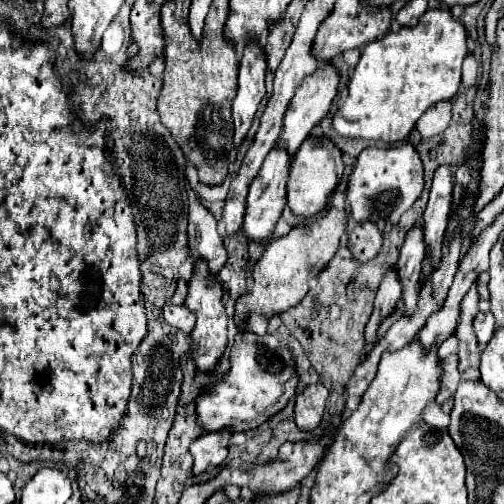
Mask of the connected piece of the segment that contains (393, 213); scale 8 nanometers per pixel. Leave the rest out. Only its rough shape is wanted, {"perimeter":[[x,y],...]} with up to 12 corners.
{"perimeter":[[412,143],[366,147],[352,169],[350,215],[398,225],[424,189]]}

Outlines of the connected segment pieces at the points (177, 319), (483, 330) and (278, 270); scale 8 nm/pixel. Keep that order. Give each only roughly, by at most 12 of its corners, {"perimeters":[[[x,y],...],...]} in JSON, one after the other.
{"perimeters":[[[166,303],[162,315],[172,327],[190,333],[196,315],[186,305]],[[478,313],[474,333],[482,349],[492,339],[496,325],[492,313]],[[346,213],[302,221],[270,241],[236,327],[296,307],[334,257]]]}

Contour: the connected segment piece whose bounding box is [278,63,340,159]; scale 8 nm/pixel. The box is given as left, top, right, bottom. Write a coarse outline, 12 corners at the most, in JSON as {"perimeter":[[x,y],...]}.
{"perimeter":[[338,71],[306,77],[284,115],[278,143],[290,159],[328,115]]}

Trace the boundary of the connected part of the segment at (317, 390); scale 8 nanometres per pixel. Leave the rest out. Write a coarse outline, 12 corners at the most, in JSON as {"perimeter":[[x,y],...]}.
{"perimeter":[[308,385],[296,397],[294,421],[300,431],[320,425],[328,395]]}

